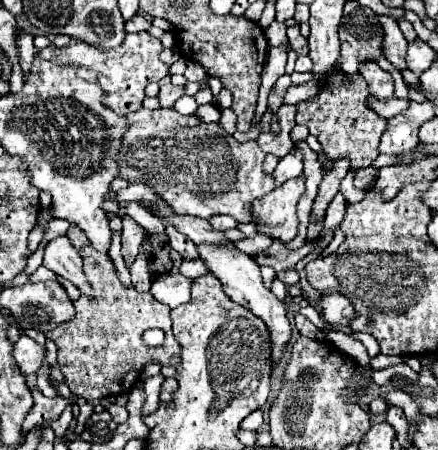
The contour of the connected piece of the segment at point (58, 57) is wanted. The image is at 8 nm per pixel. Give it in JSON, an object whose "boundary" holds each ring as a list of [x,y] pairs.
{"boundary":[[[138,32],[138,34],[126,34],[124,42],[108,52],[100,52],[94,46],[72,40],[66,48],[44,48],[42,56],[44,58],[54,58],[60,64],[74,64],[78,68],[78,76],[90,82],[98,82],[102,90],[106,92],[106,106],[118,110],[120,114],[134,112],[142,106],[144,100],[144,88],[150,82],[158,82],[160,78],[168,76],[168,66],[158,58],[162,52],[162,42],[158,38],[152,38],[148,32]]]}

